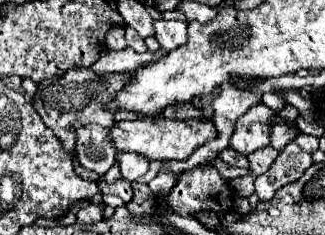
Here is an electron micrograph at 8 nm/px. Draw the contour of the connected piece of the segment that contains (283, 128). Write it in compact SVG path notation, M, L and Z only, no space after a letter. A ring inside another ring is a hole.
M283 121L277 123L271 131L271 147L275 149L283 149L289 141L293 141L297 137L297 125L293 121Z

